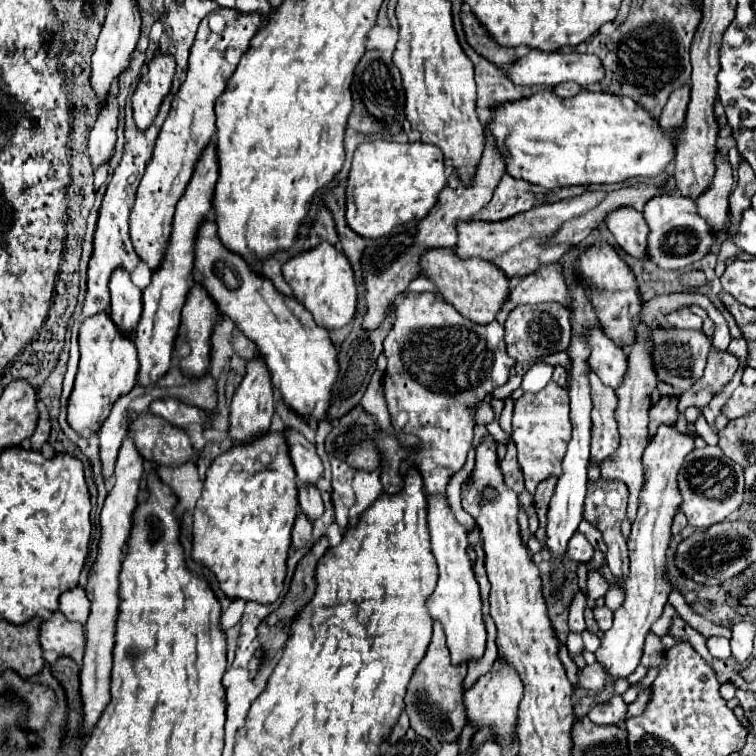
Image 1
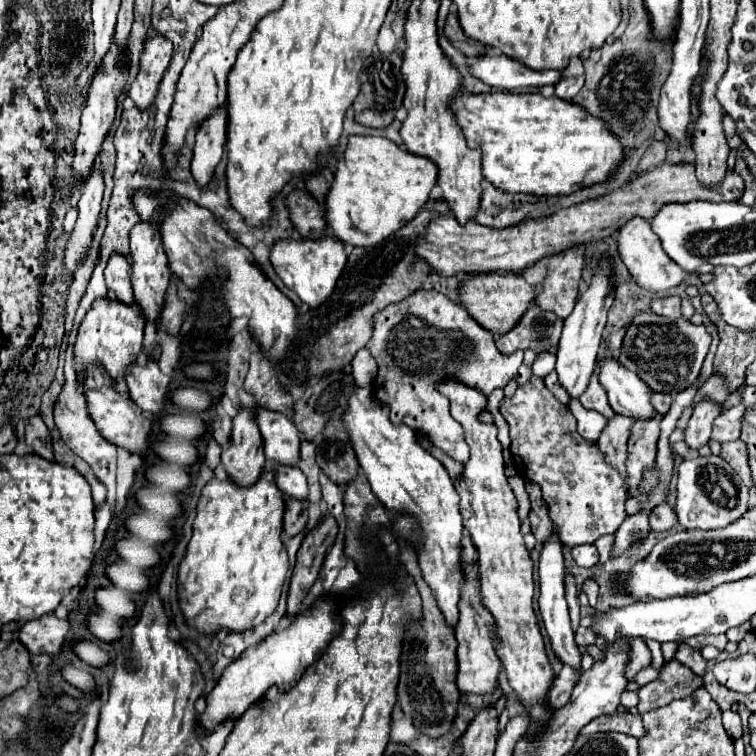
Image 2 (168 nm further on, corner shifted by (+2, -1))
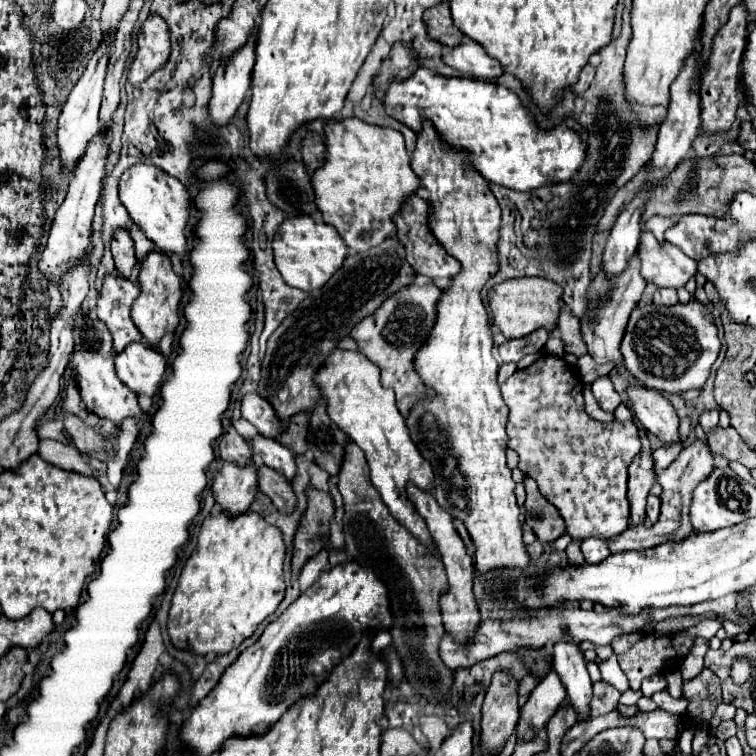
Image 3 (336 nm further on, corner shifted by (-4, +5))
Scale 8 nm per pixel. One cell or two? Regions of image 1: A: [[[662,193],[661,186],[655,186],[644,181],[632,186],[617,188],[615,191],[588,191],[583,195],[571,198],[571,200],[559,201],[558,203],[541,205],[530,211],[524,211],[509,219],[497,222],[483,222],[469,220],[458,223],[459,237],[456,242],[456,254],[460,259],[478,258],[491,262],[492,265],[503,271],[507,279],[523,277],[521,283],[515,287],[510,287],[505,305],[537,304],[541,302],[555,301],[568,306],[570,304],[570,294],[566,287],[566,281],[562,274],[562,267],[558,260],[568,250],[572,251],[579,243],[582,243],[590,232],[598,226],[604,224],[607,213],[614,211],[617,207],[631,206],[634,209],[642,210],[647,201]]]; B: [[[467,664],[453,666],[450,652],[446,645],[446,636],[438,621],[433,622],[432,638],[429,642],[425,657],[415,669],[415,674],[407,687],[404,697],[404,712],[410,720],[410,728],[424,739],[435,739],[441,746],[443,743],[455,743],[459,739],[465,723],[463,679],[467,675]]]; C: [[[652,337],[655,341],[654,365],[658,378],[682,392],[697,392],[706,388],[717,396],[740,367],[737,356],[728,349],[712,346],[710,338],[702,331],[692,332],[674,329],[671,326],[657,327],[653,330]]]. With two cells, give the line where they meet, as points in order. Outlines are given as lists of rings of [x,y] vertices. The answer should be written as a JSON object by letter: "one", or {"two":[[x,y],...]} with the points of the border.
{"A":{"two":[[557,263],[546,264],[523,277]]},"B":"one","C":{"two":[[711,345],[707,353],[702,375],[692,386],[692,389]]}}

